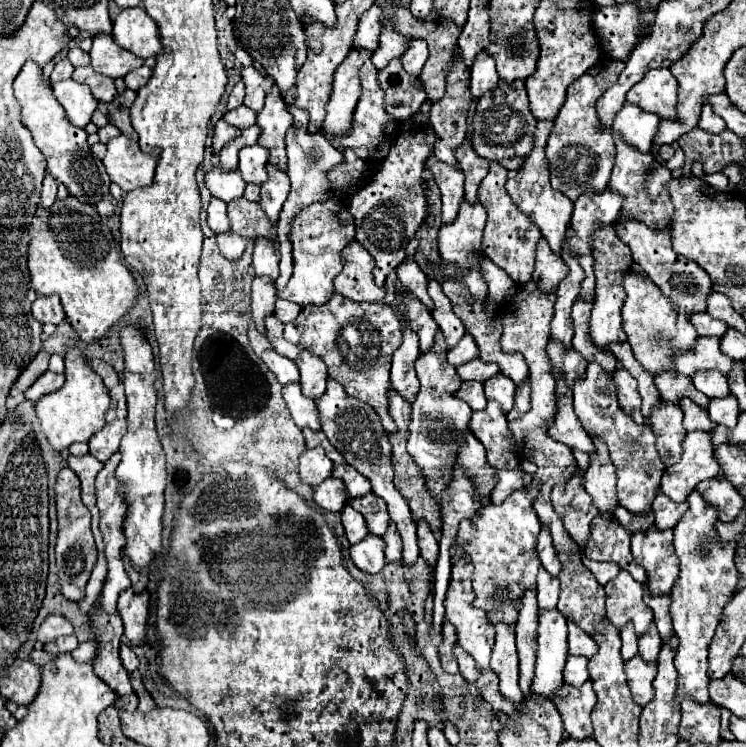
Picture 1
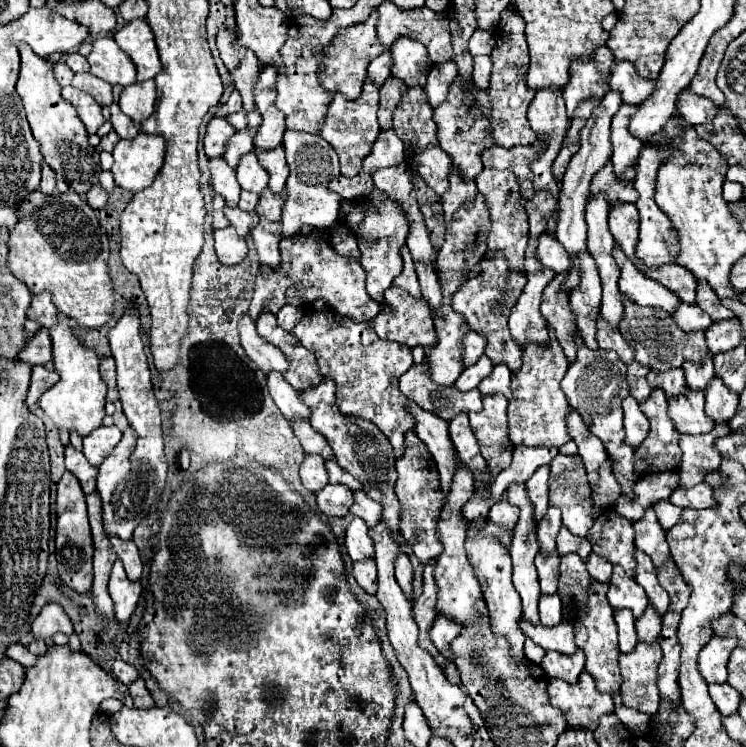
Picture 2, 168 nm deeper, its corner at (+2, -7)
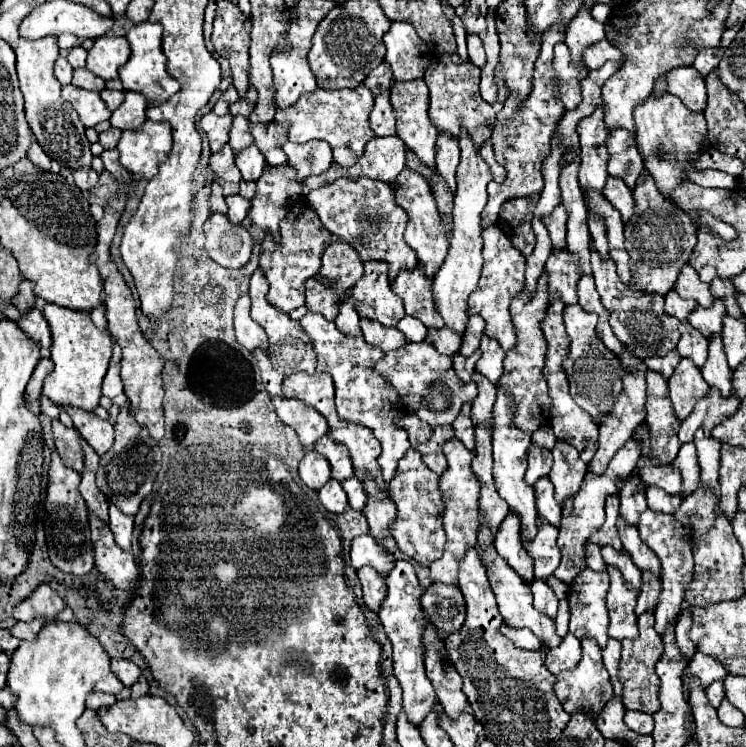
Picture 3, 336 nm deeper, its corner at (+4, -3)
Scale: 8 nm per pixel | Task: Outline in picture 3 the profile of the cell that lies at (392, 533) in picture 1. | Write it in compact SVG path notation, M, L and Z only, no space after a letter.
M397 561L395 569L387 573L385 577L389 593L381 605L379 619L385 627L385 633L393 645L393 675L397 677L401 689L403 689L403 711L407 713L409 721L419 725L423 717L433 709L433 703L437 701L437 695L433 691L433 685L429 683L425 675L425 645L421 645L421 637L427 627L425 613L421 609L421 587L417 583L415 569L409 561Z

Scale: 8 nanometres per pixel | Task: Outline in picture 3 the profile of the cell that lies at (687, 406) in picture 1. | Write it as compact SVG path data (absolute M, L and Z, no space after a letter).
M681 359L669 379L669 391L677 417L685 419L693 411L695 403L707 395L709 385L705 383L701 369L697 369L691 359Z

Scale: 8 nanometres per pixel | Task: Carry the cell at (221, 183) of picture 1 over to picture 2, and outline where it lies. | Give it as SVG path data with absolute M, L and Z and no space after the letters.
M223 157L209 161L209 179L211 179L213 191L223 195L229 207L237 207L241 187L237 183L235 171L225 163Z

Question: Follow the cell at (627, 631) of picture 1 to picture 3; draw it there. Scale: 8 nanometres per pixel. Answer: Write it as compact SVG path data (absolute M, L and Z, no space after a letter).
M607 565L607 573L611 579L607 591L607 609L609 609L609 637L623 641L637 637L637 615L635 615L635 599L637 593L631 587L625 587L625 579L621 579L621 571L617 567Z

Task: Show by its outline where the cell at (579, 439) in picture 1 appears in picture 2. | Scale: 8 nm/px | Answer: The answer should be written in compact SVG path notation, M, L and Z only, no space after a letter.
M549 327L551 343L547 347L527 347L523 351L523 367L511 379L513 399L509 401L507 415L509 415L509 439L513 445L527 445L527 447L561 447L563 443L571 441L567 435L567 415L571 413L569 401L561 391L559 383L569 369L567 357L559 343L555 343L555 331Z

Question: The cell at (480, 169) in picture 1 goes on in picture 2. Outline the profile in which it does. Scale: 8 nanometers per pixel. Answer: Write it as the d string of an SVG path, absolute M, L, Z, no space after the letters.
M457 77L457 81L453 81L453 85L449 87L447 99L441 103L441 107L435 109L433 119L439 129L441 149L451 157L453 167L461 173L461 177L465 181L471 181L483 171L481 153L493 145L493 139L491 139L491 123L489 123L487 115L479 113L475 109L475 105L471 105L471 107L463 105L463 87L465 87L465 83Z

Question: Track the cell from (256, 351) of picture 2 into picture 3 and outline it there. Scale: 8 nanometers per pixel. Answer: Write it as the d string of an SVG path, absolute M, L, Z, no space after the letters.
M241 295L239 301L235 303L233 327L235 327L237 343L241 343L241 345L243 345L245 349L249 349L249 351L255 351L255 349L267 351L267 347L269 347L267 335L265 335L263 327L257 325L257 323L249 317L249 307L251 307L249 295Z

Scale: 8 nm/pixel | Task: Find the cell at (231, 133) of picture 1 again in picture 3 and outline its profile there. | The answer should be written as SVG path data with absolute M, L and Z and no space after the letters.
M207 113L201 117L201 129L207 133L207 139L209 139L209 145L211 145L211 151L217 153L221 151L221 147L227 143L229 139L229 129L231 129L231 115L215 115L215 113Z

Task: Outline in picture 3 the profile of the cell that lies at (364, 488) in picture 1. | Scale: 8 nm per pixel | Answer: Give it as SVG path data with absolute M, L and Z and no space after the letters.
M323 435L317 443L315 449L331 463L333 473L331 477L337 481L349 479L353 475L353 463L349 459L349 451L345 451L345 447L341 447L339 443L335 443L333 439L329 439L327 435Z

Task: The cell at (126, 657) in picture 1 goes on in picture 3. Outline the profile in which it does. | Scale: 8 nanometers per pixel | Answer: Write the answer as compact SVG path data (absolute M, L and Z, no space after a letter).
M123 657L111 659L111 671L121 679L121 683L125 687L131 687L139 679L139 675L141 675L141 669L133 661L123 659Z

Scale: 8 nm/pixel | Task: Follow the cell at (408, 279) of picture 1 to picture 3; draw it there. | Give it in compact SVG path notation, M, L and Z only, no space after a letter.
M343 177L343 179L335 179L333 183L329 183L329 185L321 187L321 189L309 191L307 201L319 213L321 223L337 239L349 243L361 255L363 263L365 261L385 261L389 265L389 281L393 281L401 269L411 269L411 267L417 265L417 255L413 253L413 249L403 239L403 231L407 227L407 215L395 201L393 185L389 185L385 181L377 181L377 179L365 179L365 177L361 177L361 179L345 179Z

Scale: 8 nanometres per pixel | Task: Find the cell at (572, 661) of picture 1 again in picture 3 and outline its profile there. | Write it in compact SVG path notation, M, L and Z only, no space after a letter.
M567 633L561 643L553 649L547 651L547 659L545 659L545 667L551 673L561 673L565 669L573 669L581 659L581 645L579 639L571 633Z

